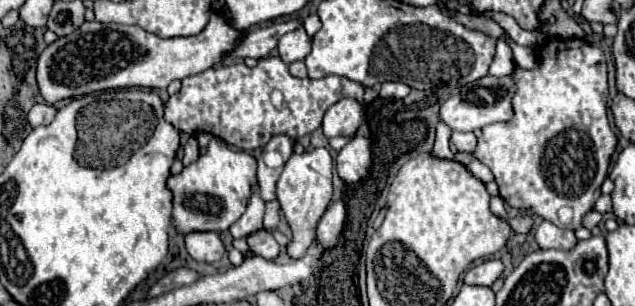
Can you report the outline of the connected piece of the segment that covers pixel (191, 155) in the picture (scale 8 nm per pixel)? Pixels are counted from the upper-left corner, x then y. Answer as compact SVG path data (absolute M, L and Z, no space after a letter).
M190 136L190 138L188 138L188 142L184 144L184 156L182 156L182 162L188 166L188 164L192 164L198 156L200 156L198 140L196 140L194 136Z

